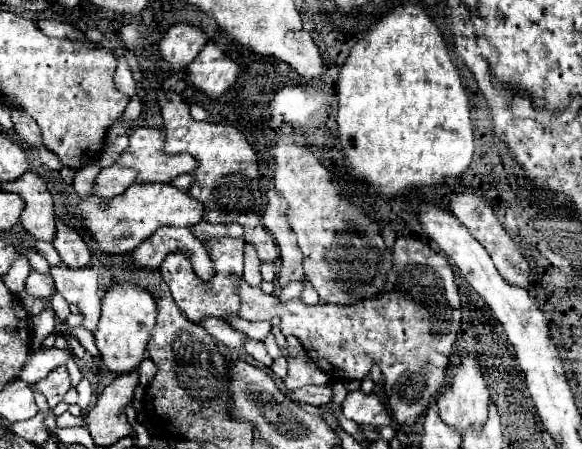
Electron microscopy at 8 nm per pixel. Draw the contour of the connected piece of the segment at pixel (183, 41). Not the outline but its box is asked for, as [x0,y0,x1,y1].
[160,23,208,69]

